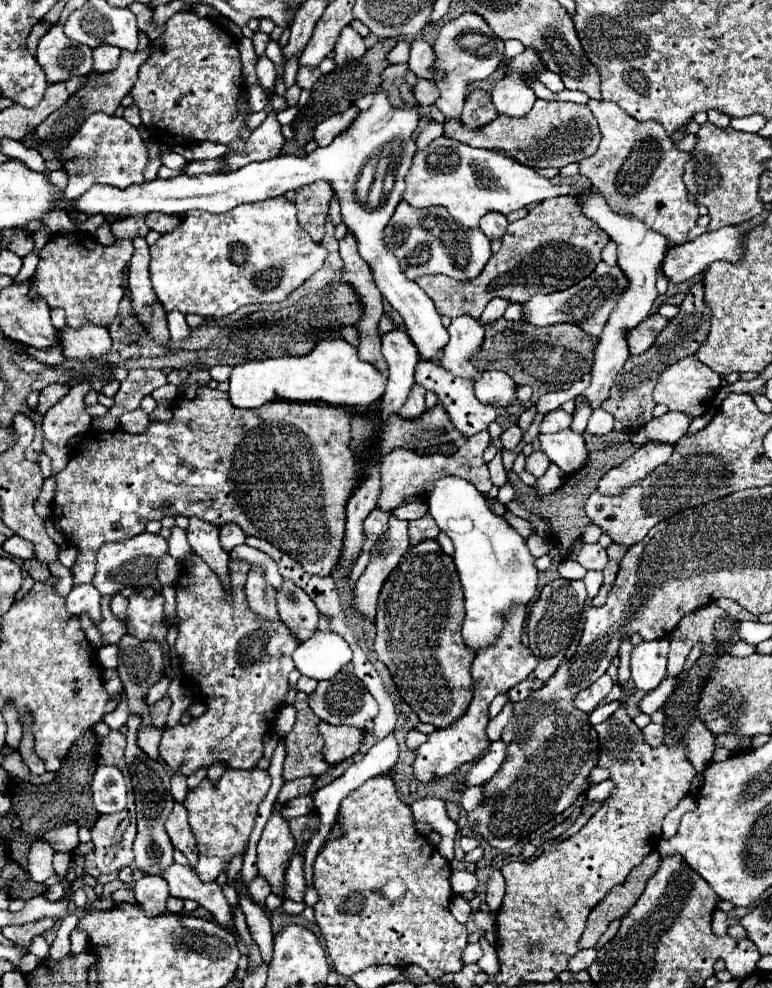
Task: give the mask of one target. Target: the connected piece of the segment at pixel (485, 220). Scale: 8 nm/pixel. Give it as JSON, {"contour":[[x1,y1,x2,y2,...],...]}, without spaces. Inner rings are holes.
{"contour":[[488,213,488,217,482,217,480,221,480,229,490,241,500,239,506,233,506,227,508,227,508,221,500,213]]}

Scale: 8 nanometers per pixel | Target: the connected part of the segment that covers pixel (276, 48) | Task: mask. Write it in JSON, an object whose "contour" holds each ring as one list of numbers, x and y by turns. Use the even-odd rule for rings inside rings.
{"contour":[[270,40,270,42,267,45,265,54,276,65,277,76,274,85,277,89,277,93,279,94,280,90,278,88,285,89,284,83,279,82,283,81,282,76,284,74,284,59,281,47,278,45,277,42]]}

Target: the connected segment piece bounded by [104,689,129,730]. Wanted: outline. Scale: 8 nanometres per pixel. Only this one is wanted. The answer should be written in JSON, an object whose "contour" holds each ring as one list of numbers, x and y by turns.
{"contour":[[124,689,122,690,122,699,118,707,111,713,104,716,104,722,110,729,119,730,128,721,129,713,127,708,127,699]]}

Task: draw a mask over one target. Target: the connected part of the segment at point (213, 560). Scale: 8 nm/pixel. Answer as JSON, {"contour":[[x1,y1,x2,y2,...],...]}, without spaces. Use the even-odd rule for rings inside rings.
{"contour":[[192,517,190,527,188,527,188,541,190,541,190,547,214,569,214,573,222,575,222,583,226,587,230,581,228,553,220,547,218,527,212,527,212,523]]}

